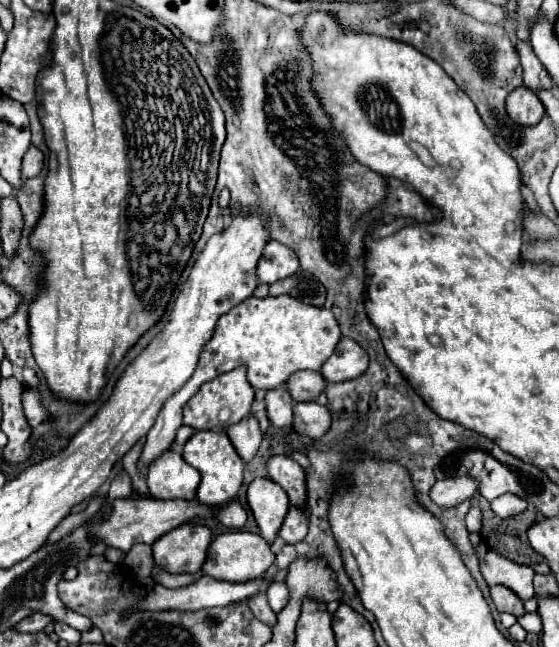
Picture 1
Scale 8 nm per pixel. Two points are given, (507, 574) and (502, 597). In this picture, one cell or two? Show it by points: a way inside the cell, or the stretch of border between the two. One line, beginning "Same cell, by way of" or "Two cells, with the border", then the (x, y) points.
Two cells, with the border (490, 586), (504, 585), (505, 587), (511, 589), (511, 591), (514, 591), (523, 600)

